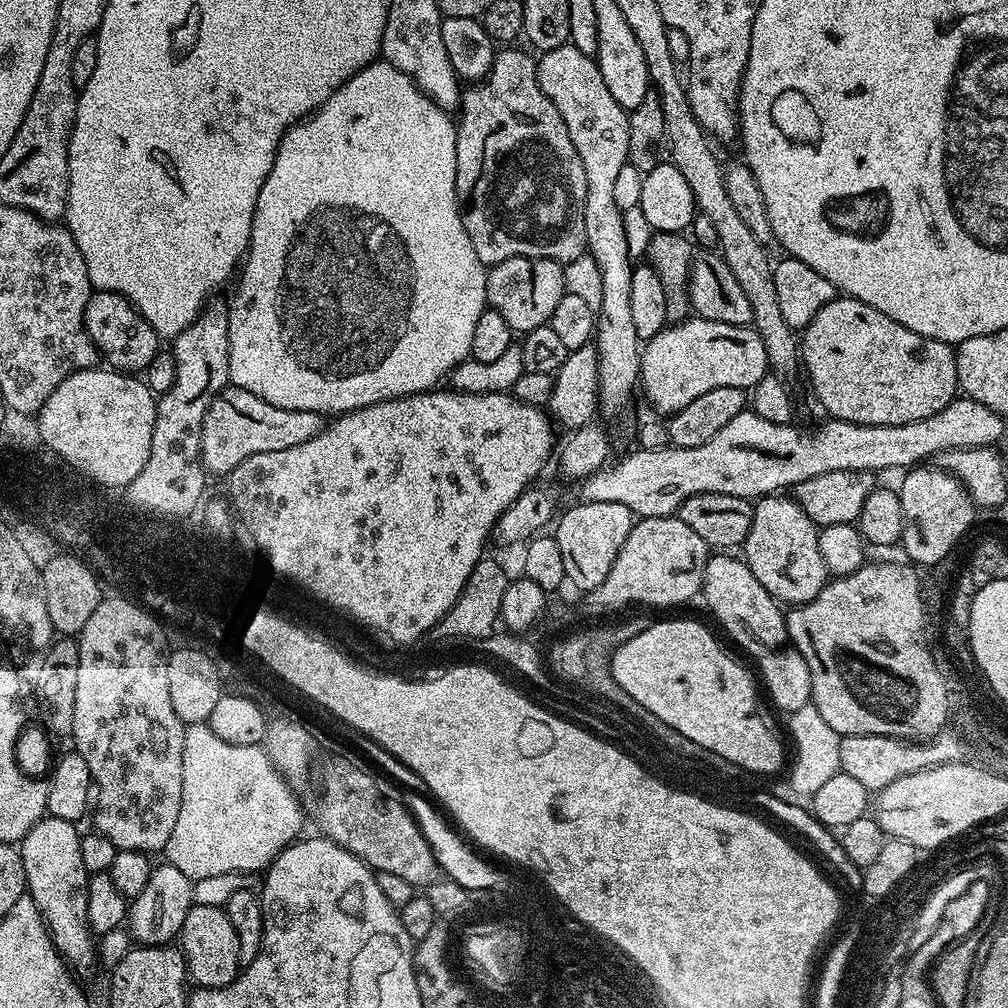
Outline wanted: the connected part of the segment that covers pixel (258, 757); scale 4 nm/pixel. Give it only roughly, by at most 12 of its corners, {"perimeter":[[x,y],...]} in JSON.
{"perimeter":[[187,725],[163,850],[193,882],[267,869],[301,835],[260,744]]}

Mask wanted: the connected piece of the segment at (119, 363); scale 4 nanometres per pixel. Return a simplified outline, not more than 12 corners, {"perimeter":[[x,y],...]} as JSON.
{"perimeter":[[93,291],[84,328],[103,363],[143,373],[161,337],[117,292]]}

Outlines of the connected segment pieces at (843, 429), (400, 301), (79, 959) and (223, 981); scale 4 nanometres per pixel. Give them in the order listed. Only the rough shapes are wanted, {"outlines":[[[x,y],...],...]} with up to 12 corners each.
{"outlines":[[[957,398],[898,426],[813,432],[745,410],[702,446],[640,448],[581,501],[671,516],[834,470],[908,470],[991,448],[1005,417]],[[383,58],[293,124],[228,379],[352,412],[469,359],[456,124]],[[45,815],[19,841],[54,946],[94,964],[81,833]],[[193,903],[178,947],[201,988],[242,971],[238,934],[221,906]]]}

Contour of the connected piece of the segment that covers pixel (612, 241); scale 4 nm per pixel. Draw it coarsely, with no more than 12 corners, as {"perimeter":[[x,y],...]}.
{"perimeter":[[572,43],[536,60],[586,170],[586,249],[601,270],[602,412],[640,379],[634,257],[614,186],[629,113]]}

